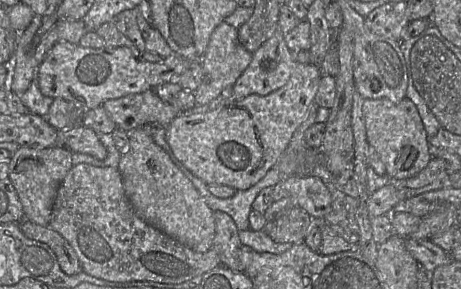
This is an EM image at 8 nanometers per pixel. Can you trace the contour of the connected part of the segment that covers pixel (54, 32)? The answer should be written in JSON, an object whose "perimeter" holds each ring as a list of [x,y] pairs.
{"perimeter":[[[58,20],[40,40],[34,51],[34,58],[41,64],[49,51],[58,42],[68,41],[79,44],[88,32],[83,20]]]}

